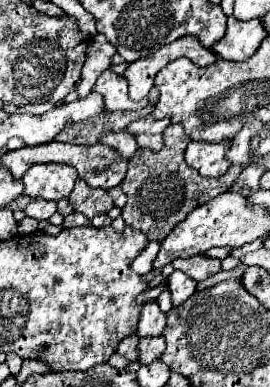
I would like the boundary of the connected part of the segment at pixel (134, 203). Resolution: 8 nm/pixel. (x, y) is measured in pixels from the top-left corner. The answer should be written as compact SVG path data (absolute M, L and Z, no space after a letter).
M171 124L163 130L165 146L159 152L149 148L137 148L133 160L129 162L129 172L121 182L121 190L127 194L127 204L123 206L123 220L131 228L141 228L151 240L163 242L167 234L187 218L197 206L209 202L211 198L227 192L233 182L241 174L241 166L233 164L221 178L203 178L193 168L183 162L185 148L189 144L187 134L183 132L181 124Z

